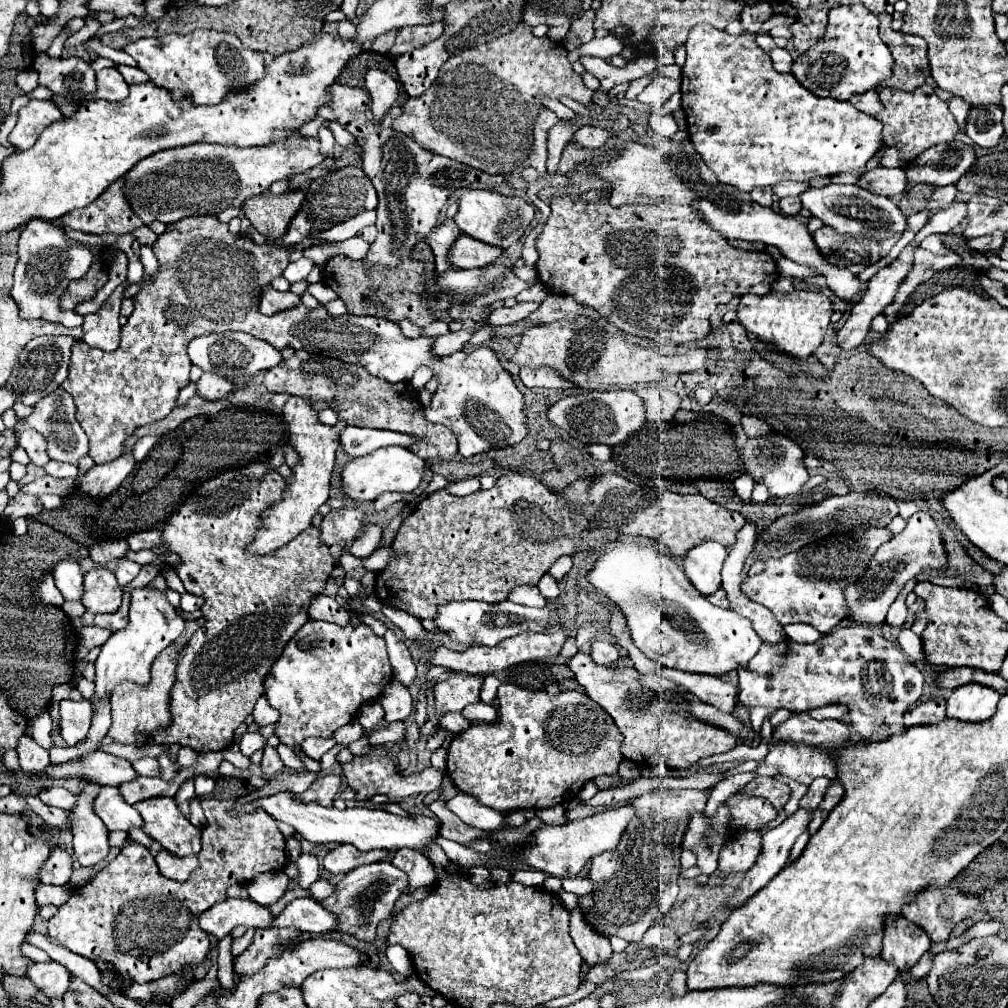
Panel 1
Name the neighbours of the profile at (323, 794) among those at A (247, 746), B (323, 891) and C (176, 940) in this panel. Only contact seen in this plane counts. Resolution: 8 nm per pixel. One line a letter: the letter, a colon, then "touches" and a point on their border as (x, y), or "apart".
A: apart
B: apart
C: touches (308, 787)

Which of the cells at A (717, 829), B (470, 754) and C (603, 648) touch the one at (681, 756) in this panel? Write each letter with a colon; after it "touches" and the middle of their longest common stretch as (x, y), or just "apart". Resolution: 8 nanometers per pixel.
A: apart
B: touches (612, 720)
C: touches (598, 663)

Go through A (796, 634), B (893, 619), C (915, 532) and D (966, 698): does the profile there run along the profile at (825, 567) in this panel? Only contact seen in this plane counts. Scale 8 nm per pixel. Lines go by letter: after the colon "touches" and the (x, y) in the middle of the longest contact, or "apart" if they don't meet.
A: touches (807, 623)
B: apart
C: touches (862, 575)
D: apart

